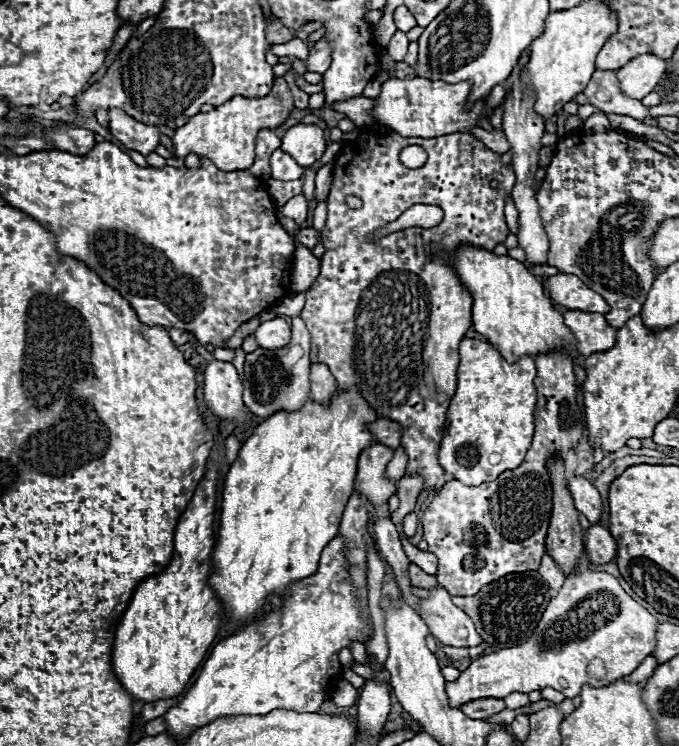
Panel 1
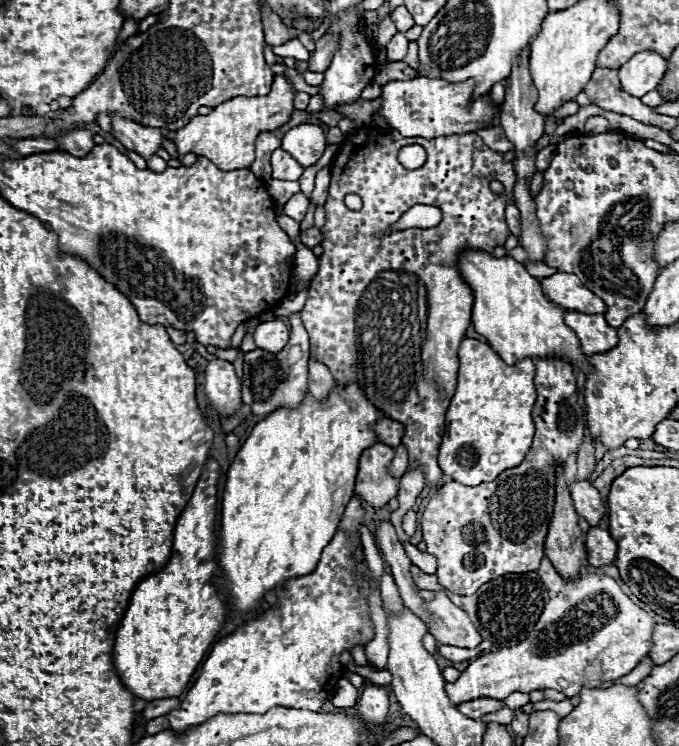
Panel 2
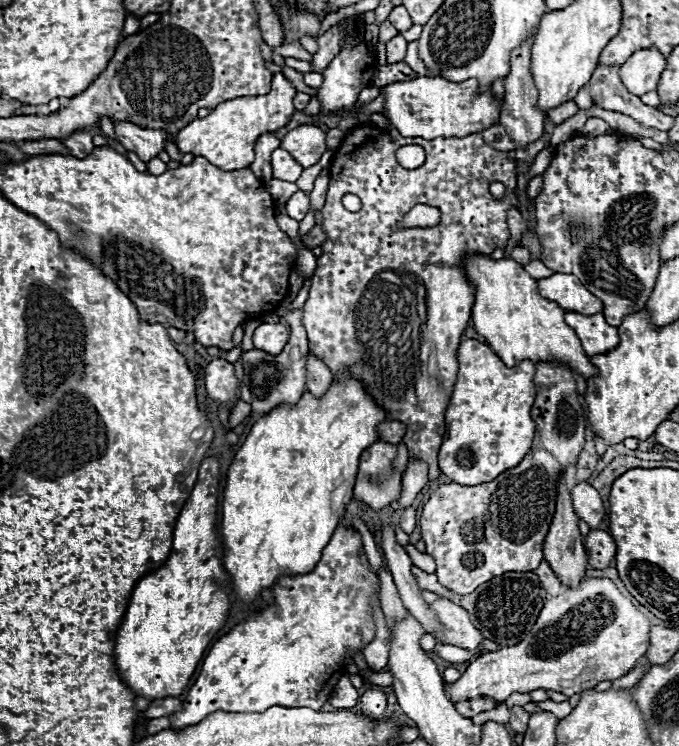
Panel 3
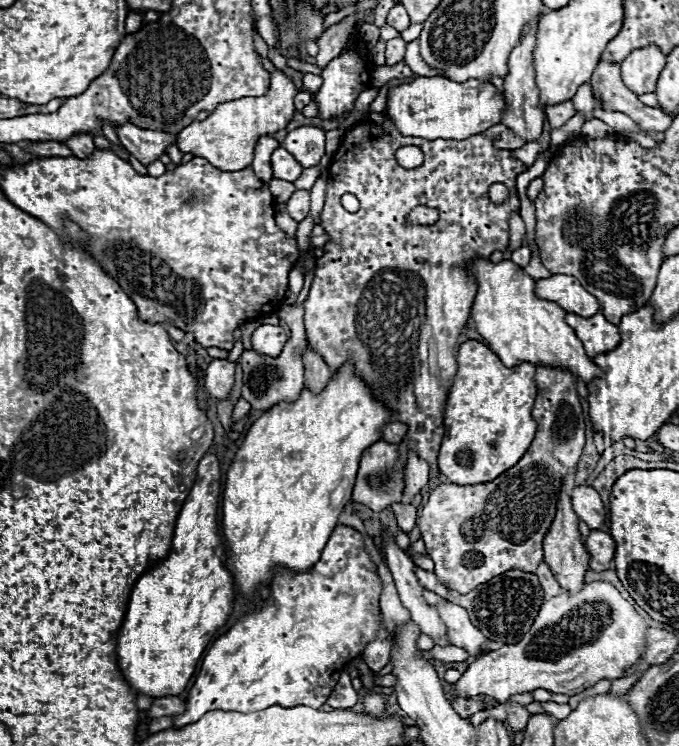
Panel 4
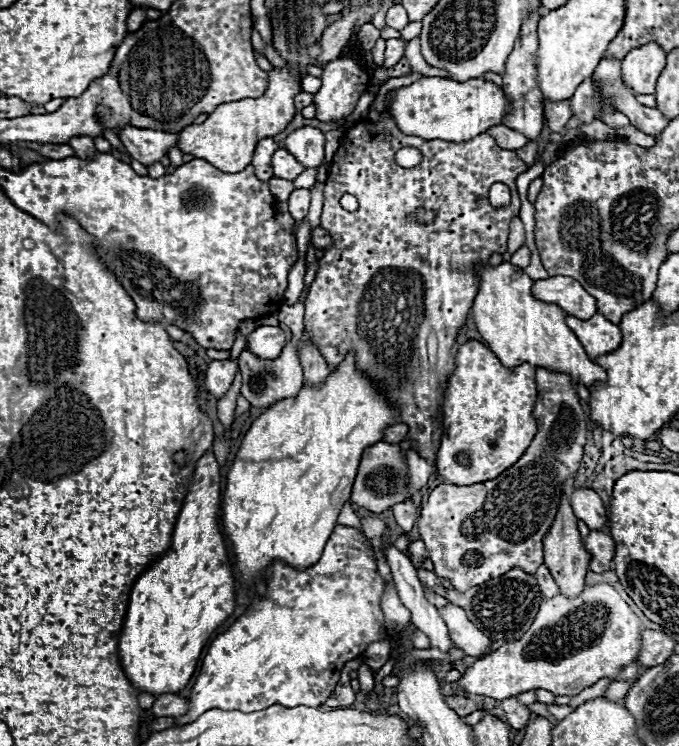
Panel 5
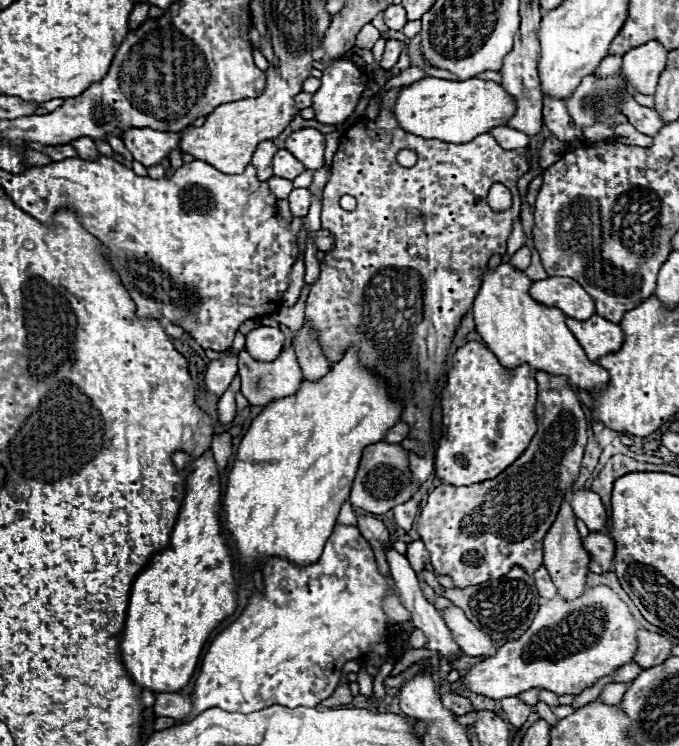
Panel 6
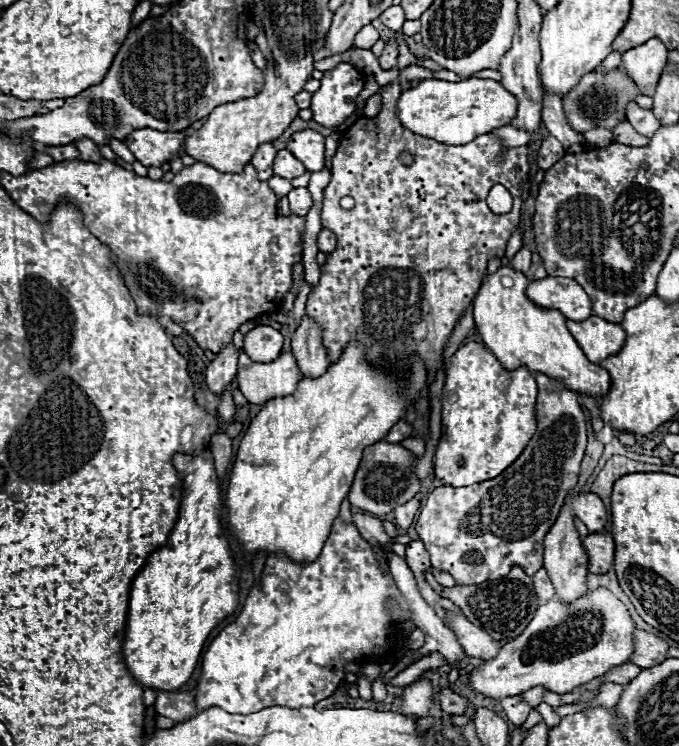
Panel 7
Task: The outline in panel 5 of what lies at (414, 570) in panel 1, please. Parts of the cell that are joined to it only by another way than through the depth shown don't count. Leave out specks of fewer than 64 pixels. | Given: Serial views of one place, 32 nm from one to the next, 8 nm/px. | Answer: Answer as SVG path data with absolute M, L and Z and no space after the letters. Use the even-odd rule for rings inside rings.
M512 568L510 572L506 572L502 578L494 578L488 580L480 586L472 586L466 592L458 592L458 590L448 590L444 586L440 586L438 576L430 570L418 570L418 578L420 582L424 582L428 588L432 588L436 594L448 598L452 604L460 606L466 610L468 618L476 624L476 628L480 628L486 636L490 636L494 642L496 640L506 640L506 642L514 642L520 640L520 636L530 628L538 606L540 606L540 590L536 588L536 578L532 574L526 574L520 568ZM502 626L504 628L498 628Z

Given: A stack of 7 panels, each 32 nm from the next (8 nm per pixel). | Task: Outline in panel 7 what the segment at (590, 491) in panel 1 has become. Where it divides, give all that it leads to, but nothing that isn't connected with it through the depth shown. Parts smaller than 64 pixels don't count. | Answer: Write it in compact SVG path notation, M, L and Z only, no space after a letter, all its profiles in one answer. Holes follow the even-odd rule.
M592 492L590 494L578 494L578 496L574 496L572 504L574 504L576 516L586 524L590 534L596 534L606 526L608 512L596 494L592 494Z

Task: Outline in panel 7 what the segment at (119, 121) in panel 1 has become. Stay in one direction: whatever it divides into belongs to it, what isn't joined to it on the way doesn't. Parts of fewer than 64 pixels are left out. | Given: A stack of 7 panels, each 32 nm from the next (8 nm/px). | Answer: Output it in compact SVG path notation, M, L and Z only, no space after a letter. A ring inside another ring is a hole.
M142 128L128 134L128 148L144 166L162 166L170 162L174 156L184 156L184 140L182 132L160 132Z

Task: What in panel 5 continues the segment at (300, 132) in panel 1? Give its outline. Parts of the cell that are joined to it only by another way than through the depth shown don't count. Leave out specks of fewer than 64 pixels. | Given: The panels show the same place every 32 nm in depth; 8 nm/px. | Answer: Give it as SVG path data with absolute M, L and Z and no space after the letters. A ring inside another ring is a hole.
M298 128L284 140L284 148L306 168L320 168L324 160L324 134L318 128Z

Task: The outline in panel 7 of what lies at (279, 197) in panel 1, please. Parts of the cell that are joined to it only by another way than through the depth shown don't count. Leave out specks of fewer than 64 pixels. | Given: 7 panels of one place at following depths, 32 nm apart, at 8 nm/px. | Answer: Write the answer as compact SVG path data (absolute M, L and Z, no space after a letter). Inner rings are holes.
M272 176L272 178L268 180L268 184L270 184L270 188L272 188L278 196L286 196L286 194L292 190L292 184L290 184L286 178L280 178L280 176Z

